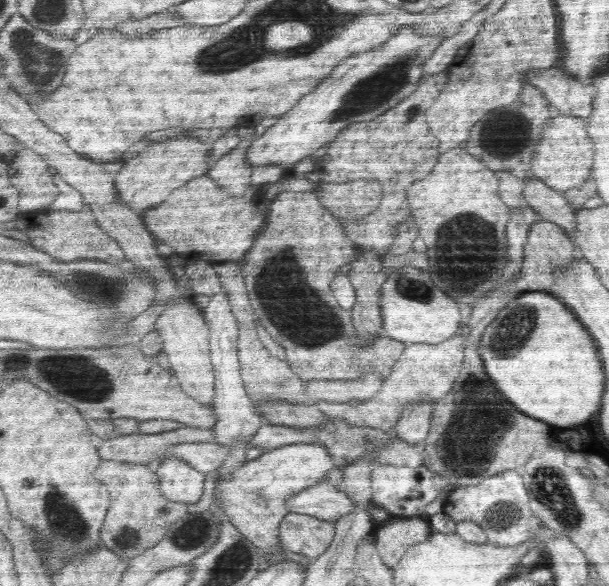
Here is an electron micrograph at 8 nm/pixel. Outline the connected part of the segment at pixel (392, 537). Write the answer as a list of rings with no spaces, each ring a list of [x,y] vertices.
[[[426,516],[393,517],[393,519],[387,520],[381,528],[375,529],[376,548],[384,564],[394,568],[409,547],[429,539],[432,531],[429,519]]]

